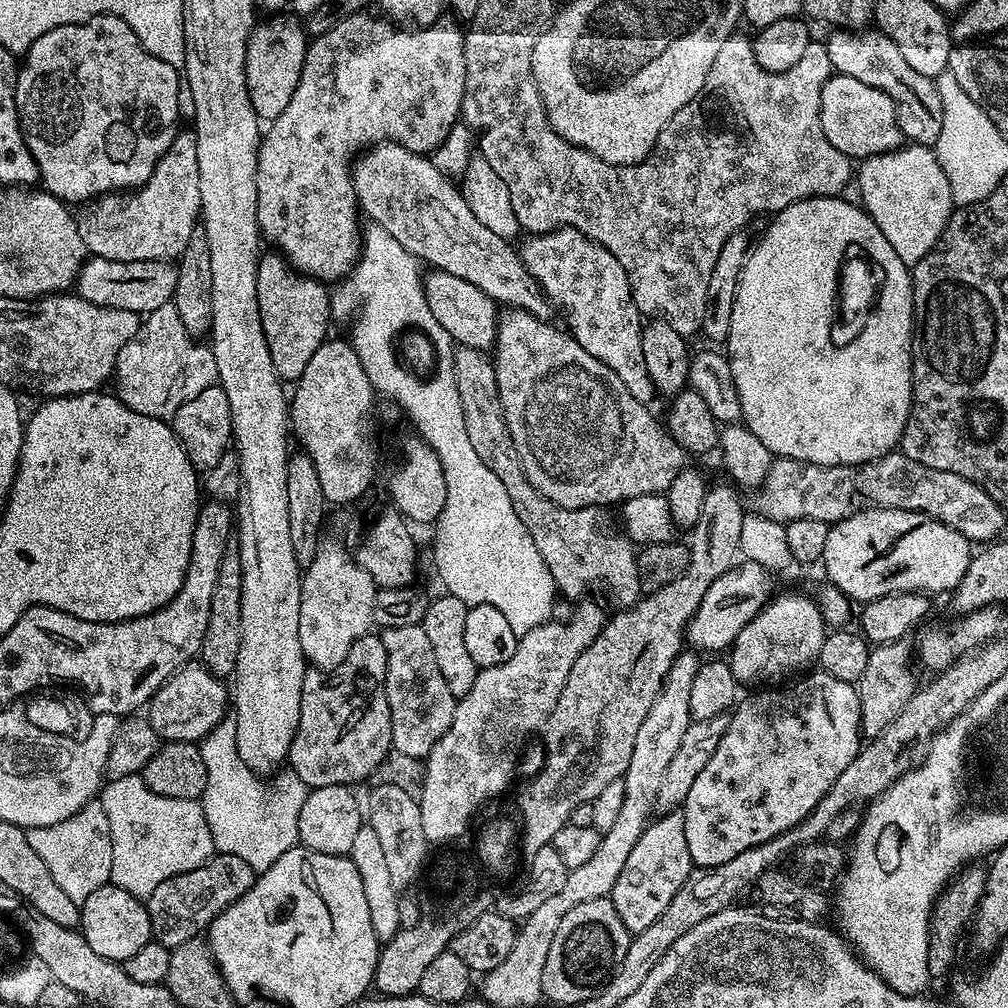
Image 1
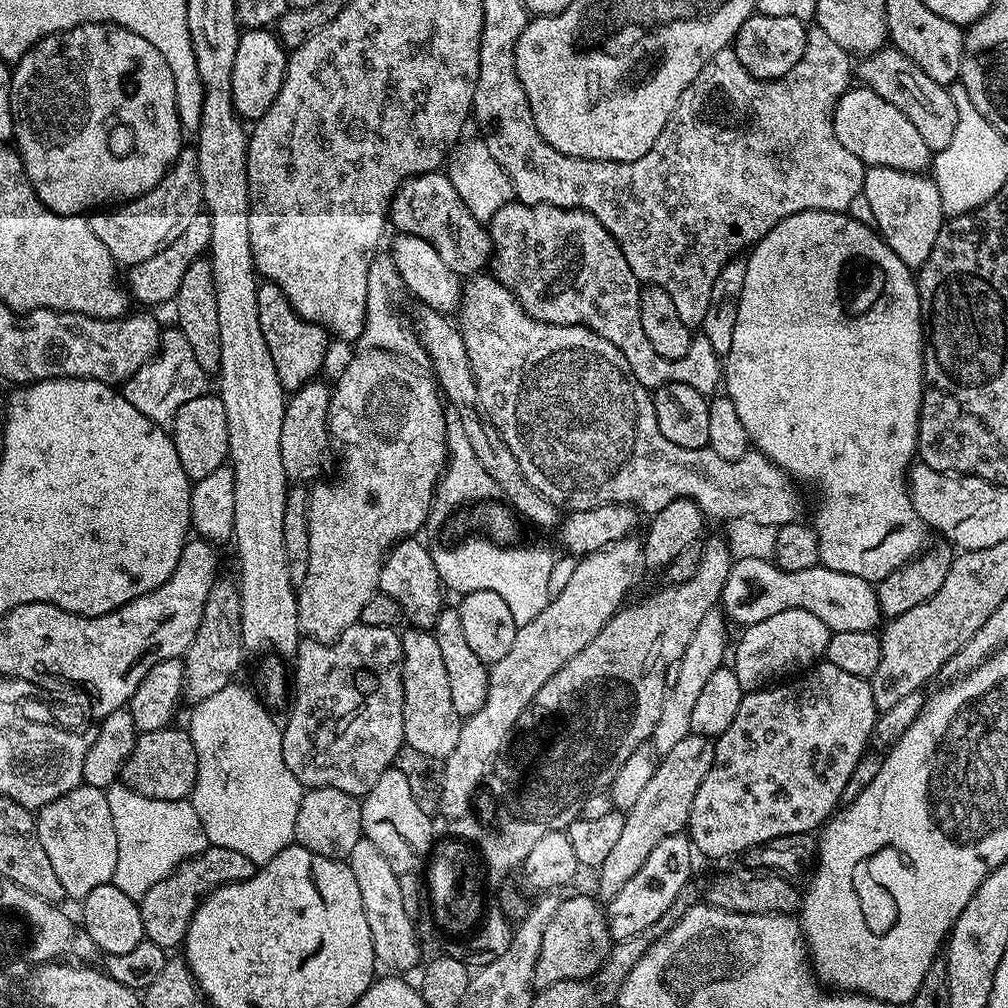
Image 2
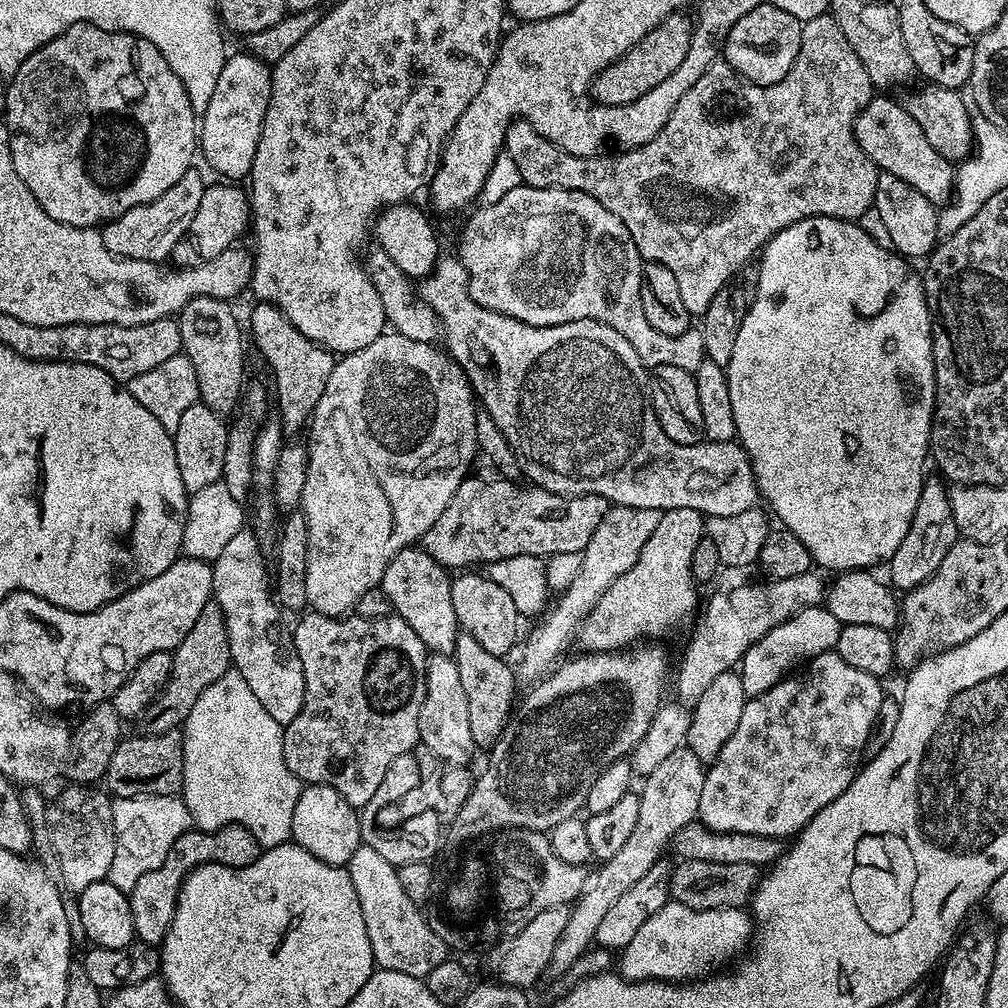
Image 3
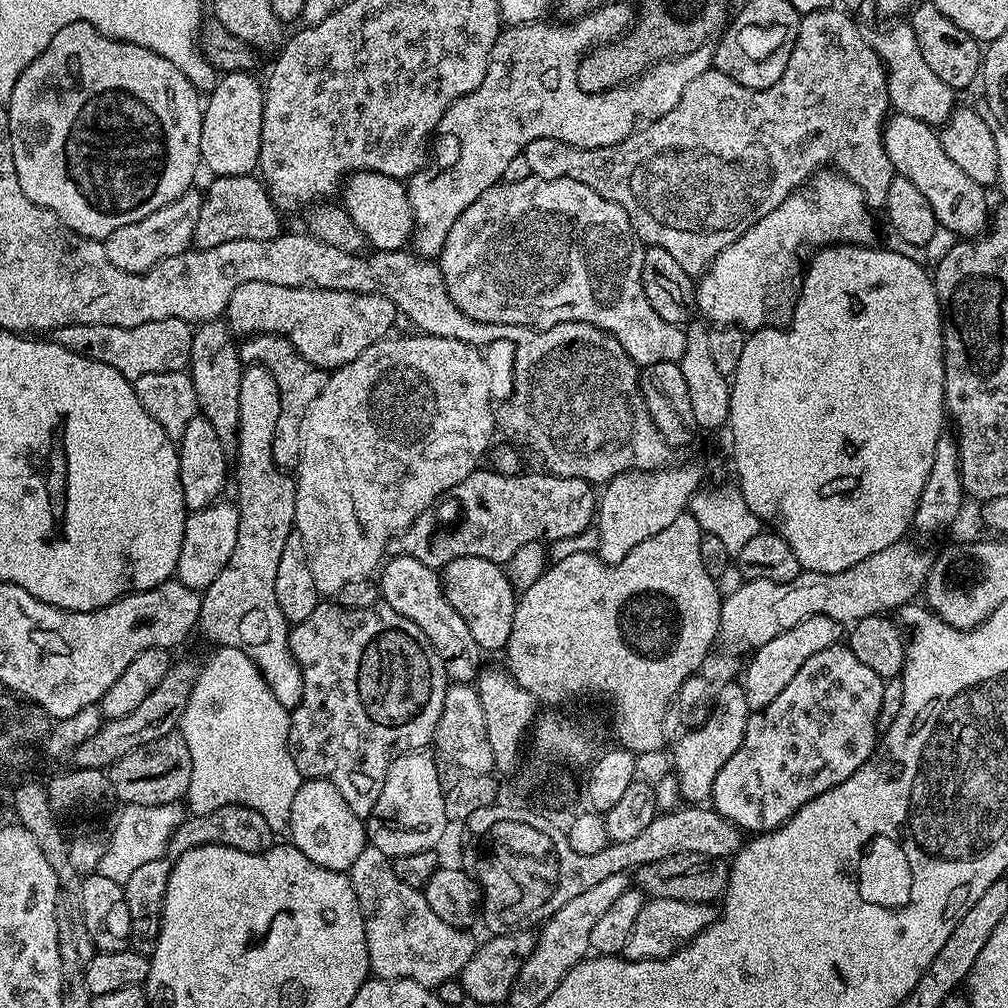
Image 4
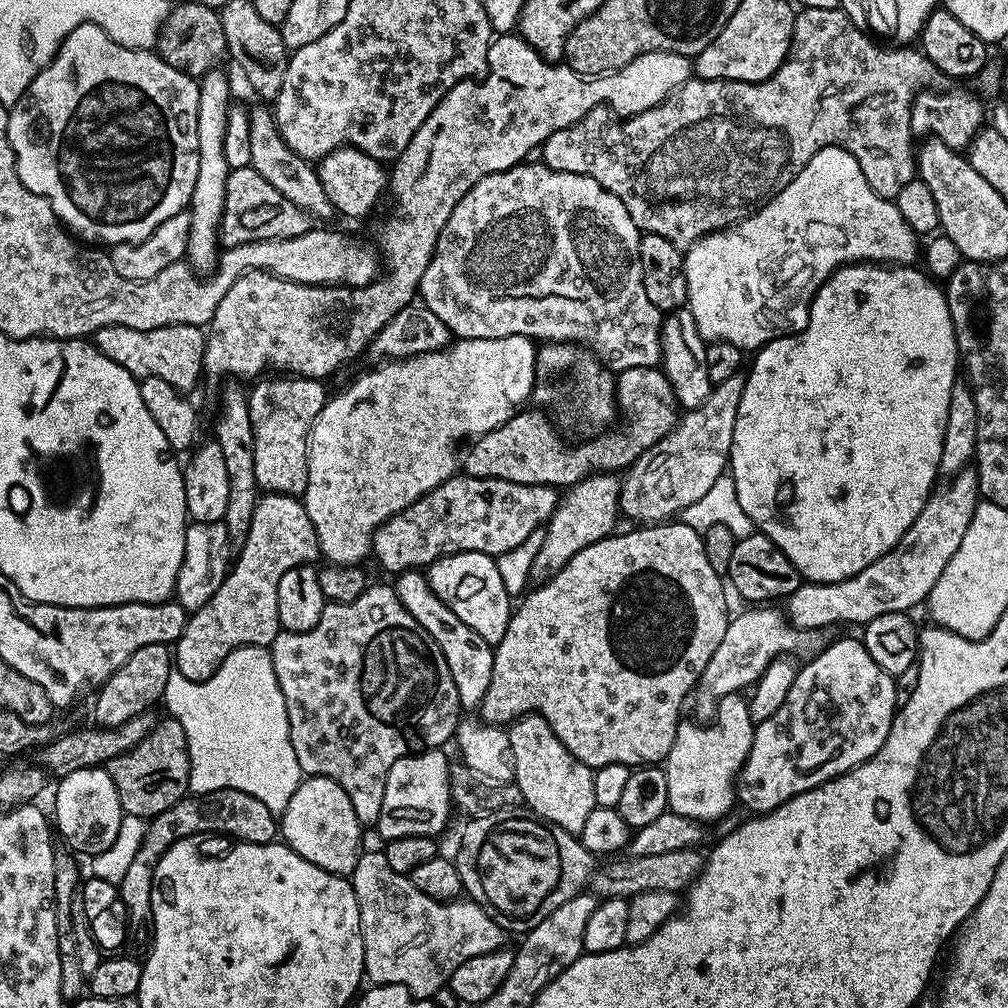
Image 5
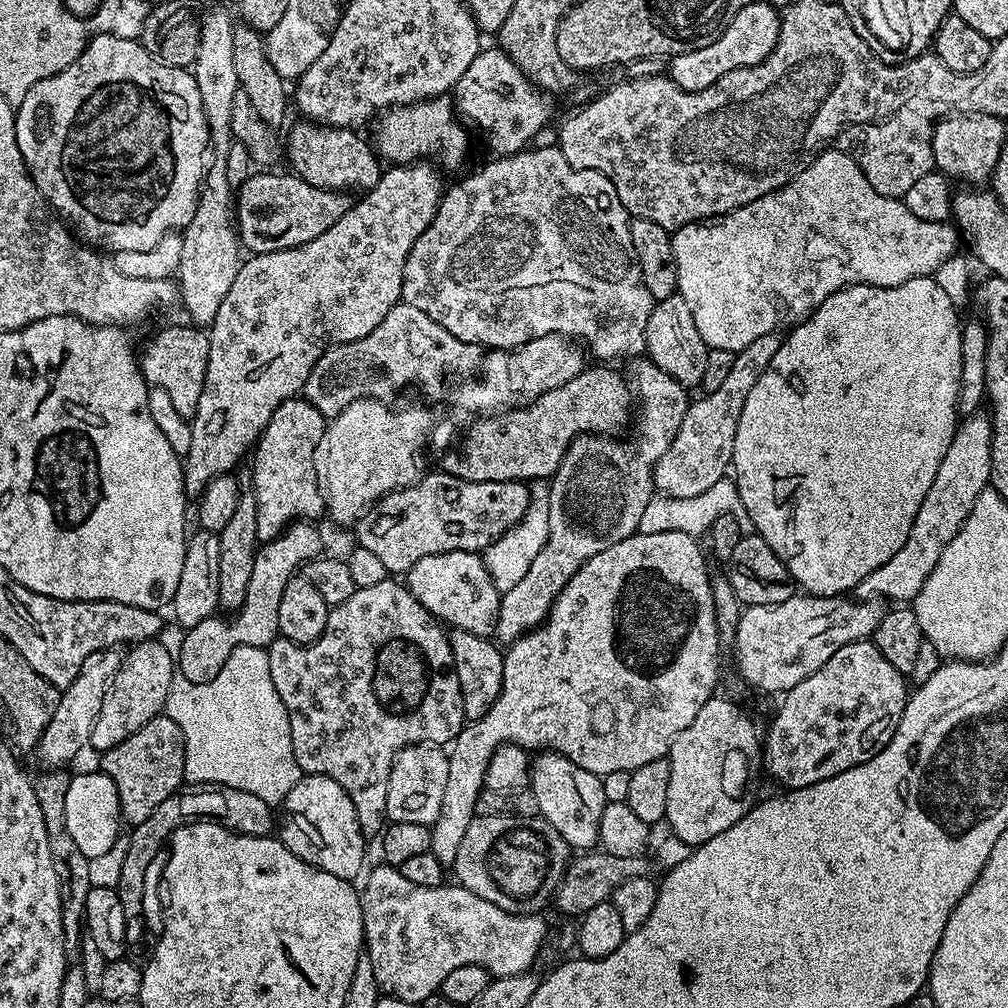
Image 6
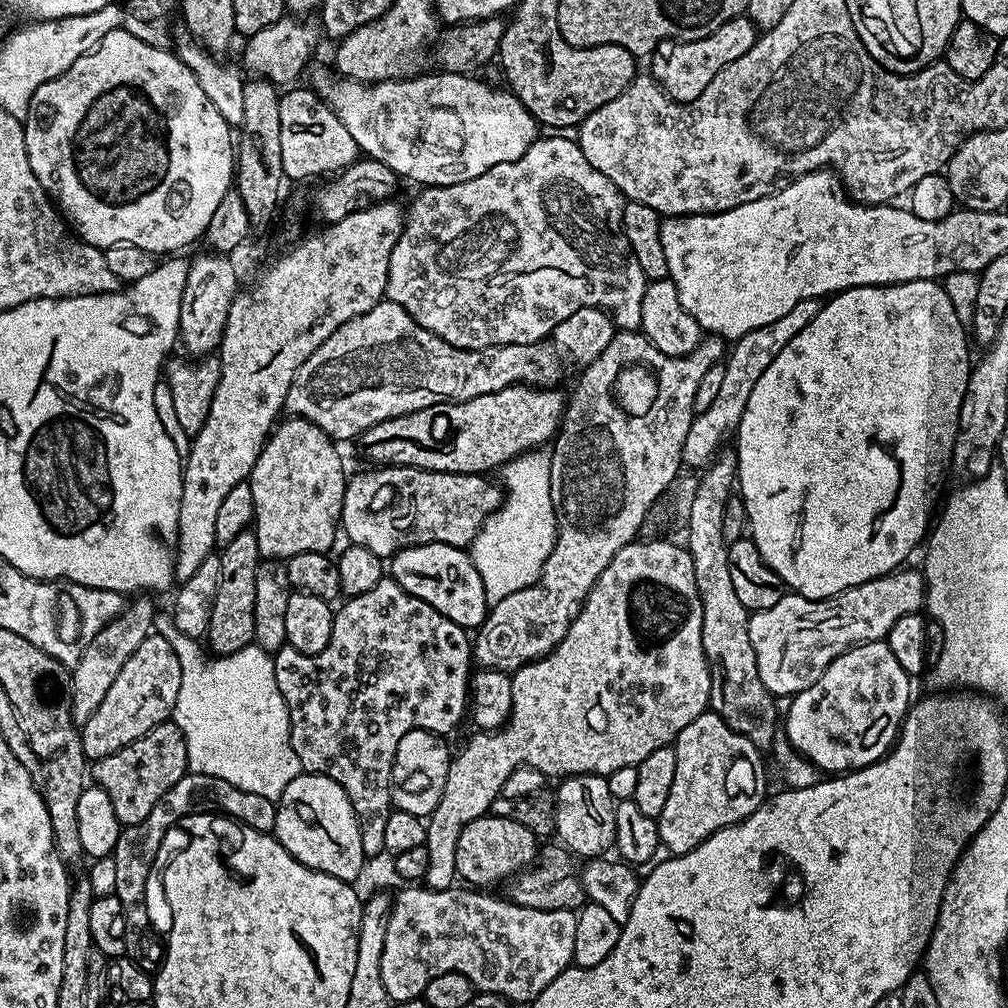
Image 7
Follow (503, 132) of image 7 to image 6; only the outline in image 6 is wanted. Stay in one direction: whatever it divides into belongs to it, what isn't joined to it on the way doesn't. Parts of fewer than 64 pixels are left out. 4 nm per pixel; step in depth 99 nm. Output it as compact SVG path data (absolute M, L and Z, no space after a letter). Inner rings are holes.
M447 95L436 96L414 104L398 104L389 107L375 121L375 124L375 151L385 161L388 159L389 165L399 166L429 160L435 162L441 169L456 168L468 156L467 130L469 129L462 123L453 101Z

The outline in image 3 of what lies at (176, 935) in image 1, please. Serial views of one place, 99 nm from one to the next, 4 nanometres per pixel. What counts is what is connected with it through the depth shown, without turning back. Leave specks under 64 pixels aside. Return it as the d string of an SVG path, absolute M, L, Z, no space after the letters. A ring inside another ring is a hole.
M237 824L220 828L216 832L199 830L184 832L171 846L165 861L157 869L142 874L134 890L128 893L130 910L134 914L136 940L142 944L163 945L166 934L170 930L170 922L174 918L180 887L189 872L203 864L225 864L231 868L241 868L257 860L261 851L259 842L252 837L250 830Z

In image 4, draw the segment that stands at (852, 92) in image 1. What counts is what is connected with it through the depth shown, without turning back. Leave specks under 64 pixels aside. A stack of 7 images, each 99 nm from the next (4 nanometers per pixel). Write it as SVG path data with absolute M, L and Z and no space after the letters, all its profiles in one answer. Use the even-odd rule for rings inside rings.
M892 114L882 128L882 143L886 158L890 158L892 171L902 178L910 178L914 187L930 202L939 227L950 230L957 238L975 238L990 223L990 204L985 185L974 182L942 150L937 129L918 118Z

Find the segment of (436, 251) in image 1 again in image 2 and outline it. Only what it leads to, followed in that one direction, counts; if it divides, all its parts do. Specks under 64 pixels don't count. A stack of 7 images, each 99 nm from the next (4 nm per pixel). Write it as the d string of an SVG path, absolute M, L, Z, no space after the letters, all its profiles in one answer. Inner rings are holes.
M440 170L423 173L404 181L390 205L390 224L392 228L396 227L397 233L417 236L430 242L430 246L434 246L434 250L438 250L438 254L444 259L446 266L450 266L450 270L454 270L456 275L461 278L471 278L483 273L487 269L484 267L487 264L489 267L494 256L489 229L478 218L474 218L470 214L470 210L466 208L465 202L462 202L462 198L459 197L447 175Z

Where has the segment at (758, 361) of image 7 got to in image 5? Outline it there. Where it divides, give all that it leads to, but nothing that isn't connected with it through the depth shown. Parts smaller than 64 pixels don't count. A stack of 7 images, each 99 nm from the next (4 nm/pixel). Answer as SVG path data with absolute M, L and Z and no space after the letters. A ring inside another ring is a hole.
M738 374L715 385L702 406L687 409L677 419L676 428L650 446L623 473L620 511L625 517L645 525L667 521L705 497L714 482L725 475L732 459L734 422L738 418L738 402L742 402L744 381L745 377Z

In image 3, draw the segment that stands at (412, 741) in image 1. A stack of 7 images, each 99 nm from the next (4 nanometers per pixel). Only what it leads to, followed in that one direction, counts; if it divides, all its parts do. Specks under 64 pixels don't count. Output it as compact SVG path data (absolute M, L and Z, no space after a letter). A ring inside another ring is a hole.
M433 653L429 657L424 677L424 700L419 710L421 745L444 763L467 767L476 754L476 747L470 731L466 694L463 693L462 682L459 681L456 661L447 653Z

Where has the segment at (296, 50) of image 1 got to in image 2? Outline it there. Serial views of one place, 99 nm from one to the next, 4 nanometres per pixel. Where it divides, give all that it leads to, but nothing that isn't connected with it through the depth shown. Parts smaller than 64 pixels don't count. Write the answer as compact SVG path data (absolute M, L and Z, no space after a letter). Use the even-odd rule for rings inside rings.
M250 28L240 33L238 54L234 56L232 71L232 101L236 115L245 122L255 122L270 110L286 74L289 53L275 31L268 28Z

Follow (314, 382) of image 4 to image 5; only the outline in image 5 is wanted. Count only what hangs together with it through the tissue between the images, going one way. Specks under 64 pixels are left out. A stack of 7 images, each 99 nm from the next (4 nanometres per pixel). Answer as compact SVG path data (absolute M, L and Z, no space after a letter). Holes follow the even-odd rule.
M281 376L284 376L281 380L272 380L251 389L248 398L249 412L258 414L252 425L254 478L257 489L265 493L281 492L284 496L300 498L308 481L308 435L330 392L323 388L325 385L321 381L308 376Z

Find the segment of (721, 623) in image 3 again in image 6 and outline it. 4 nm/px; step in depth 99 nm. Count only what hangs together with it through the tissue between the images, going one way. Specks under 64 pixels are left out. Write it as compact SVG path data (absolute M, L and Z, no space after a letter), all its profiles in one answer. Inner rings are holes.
M979 411L963 417L957 423L954 438L946 450L946 458L942 458L942 466L938 466L938 474L934 474L934 486L930 486L926 498L922 498L922 506L918 506L918 514L914 518L910 538L906 538L906 546L902 546L902 550L898 550L898 554L894 554L886 566L878 566L874 574L862 578L862 582L854 589L855 595L862 600L883 598L885 601L892 600L888 602L912 601L918 590L922 590L926 578L930 578L930 570L938 566L942 550L950 538L958 534L974 502L978 502L978 494L989 487L991 479L992 418Z

